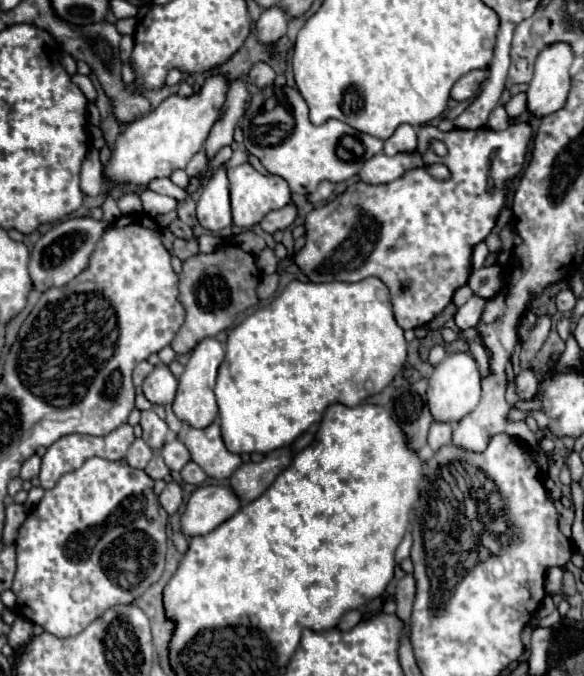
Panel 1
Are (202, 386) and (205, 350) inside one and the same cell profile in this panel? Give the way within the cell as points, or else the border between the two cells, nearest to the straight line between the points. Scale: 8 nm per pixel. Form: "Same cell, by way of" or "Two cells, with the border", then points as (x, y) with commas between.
Same cell, by way of (199, 368)

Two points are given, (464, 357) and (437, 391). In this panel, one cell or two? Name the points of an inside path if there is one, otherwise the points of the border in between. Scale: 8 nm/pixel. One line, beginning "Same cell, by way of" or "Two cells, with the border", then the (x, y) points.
Same cell, by way of (455, 383)

